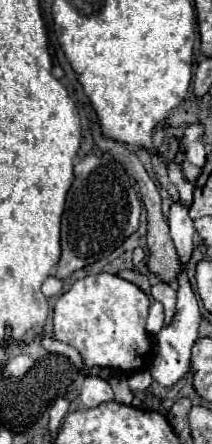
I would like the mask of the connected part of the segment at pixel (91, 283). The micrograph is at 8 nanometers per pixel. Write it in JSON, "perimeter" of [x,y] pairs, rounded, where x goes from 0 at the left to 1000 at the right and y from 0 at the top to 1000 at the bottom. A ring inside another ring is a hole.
{"perimeter":[[[509,615],[415,619],[396,628],[368,628],[340,651],[321,651],[255,687],[255,759],[274,768],[340,777],[368,786],[396,804],[396,818],[415,827],[509,827],[557,836],[642,836],[698,822],[708,809],[708,755],[679,750],[679,727],[698,714],[708,669],[679,664],[642,642]]]}

